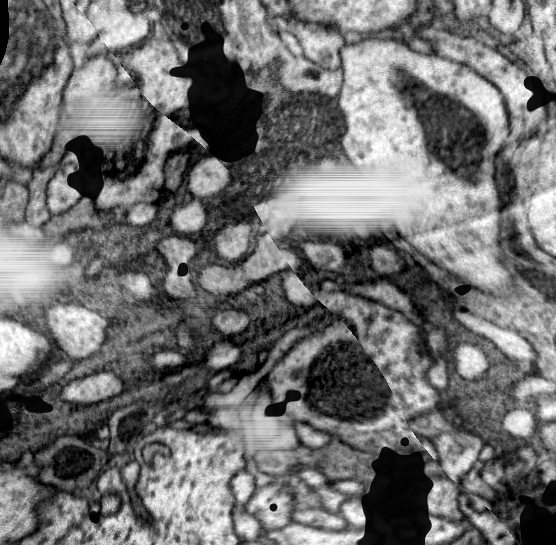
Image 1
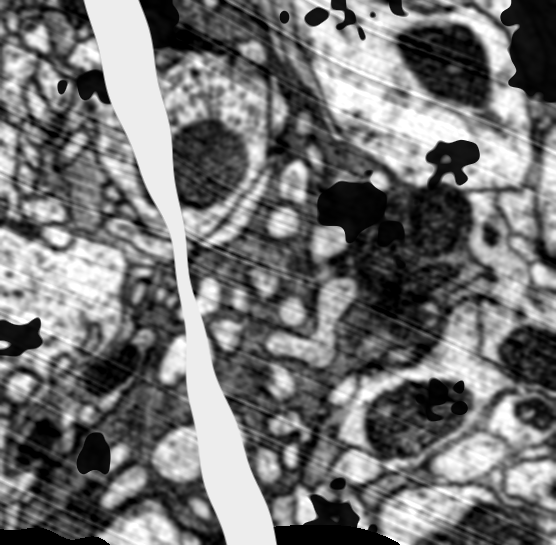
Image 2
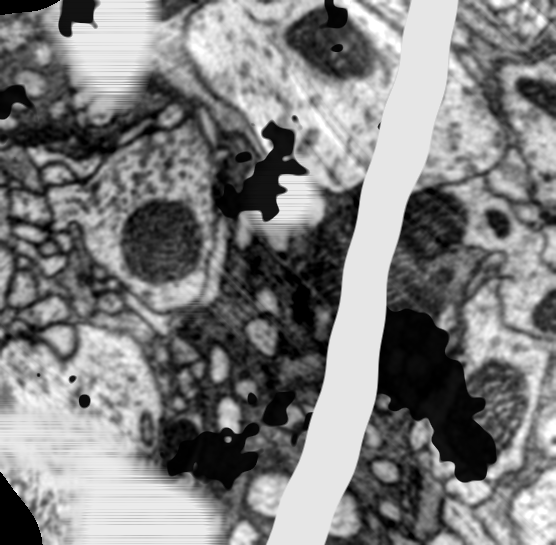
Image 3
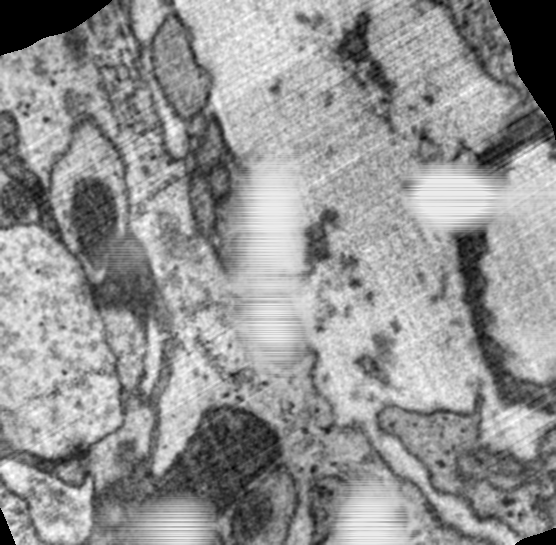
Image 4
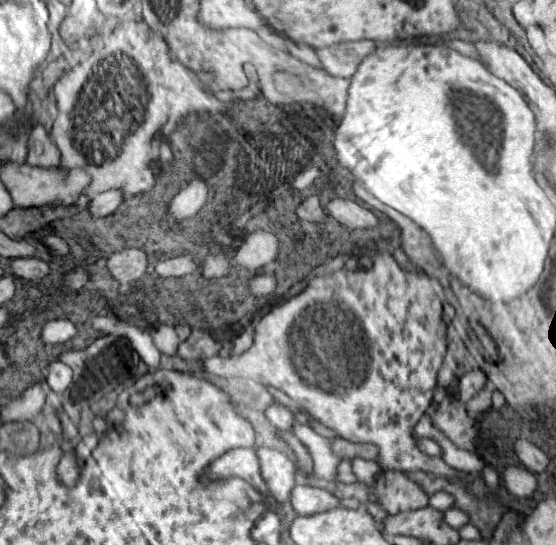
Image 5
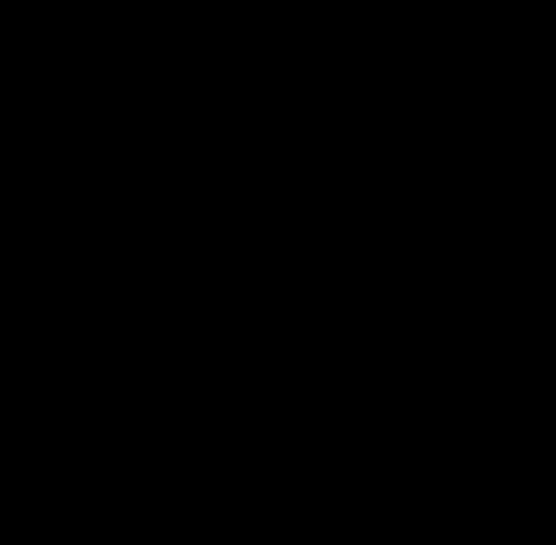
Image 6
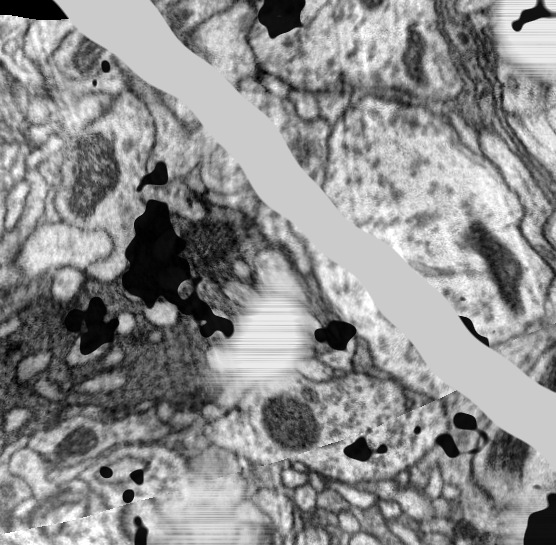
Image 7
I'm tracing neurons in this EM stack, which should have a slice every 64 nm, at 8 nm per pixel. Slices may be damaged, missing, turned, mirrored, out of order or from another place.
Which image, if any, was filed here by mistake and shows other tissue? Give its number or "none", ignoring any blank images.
4

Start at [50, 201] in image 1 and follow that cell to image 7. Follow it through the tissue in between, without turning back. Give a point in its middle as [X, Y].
[17, 199]

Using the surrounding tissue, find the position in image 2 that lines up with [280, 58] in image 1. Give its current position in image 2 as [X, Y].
[510, 255]

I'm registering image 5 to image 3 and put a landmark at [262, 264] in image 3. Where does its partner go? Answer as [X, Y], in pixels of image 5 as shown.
[290, 237]

